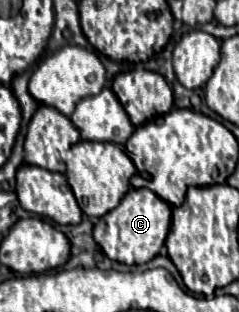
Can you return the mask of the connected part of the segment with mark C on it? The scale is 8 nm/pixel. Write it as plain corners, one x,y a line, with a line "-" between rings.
129,189
119,207
102,217
103,223
95,223
93,238
100,250
125,265
141,265
159,255
171,225
172,207
159,199
149,189

